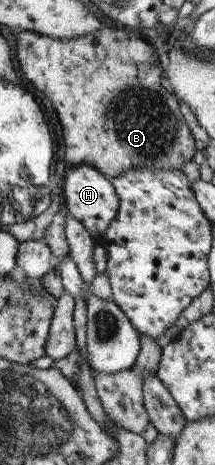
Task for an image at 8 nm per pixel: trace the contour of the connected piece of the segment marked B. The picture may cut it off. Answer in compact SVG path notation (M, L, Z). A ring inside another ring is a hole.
M100 27L100 30L96 32L90 32L88 34L82 34L80 36L74 36L72 38L51 38L42 34L37 34L31 31L18 31L16 33L16 61L18 61L18 67L22 75L28 79L38 91L44 93L44 97L54 105L56 109L56 115L58 115L58 121L62 125L60 133L62 133L62 143L64 143L64 159L68 161L68 165L76 166L80 164L88 164L94 167L99 173L102 173L105 178L116 178L122 170L137 169L138 167L150 167L151 169L176 169L182 170L183 164L188 161L192 161L193 154L198 144L192 137L182 114L178 110L178 103L176 103L176 97L160 85L160 79L162 78L162 69L159 67L158 56L156 50L147 41L138 37L138 34L132 33L132 31L123 31L115 29L114 27Z

